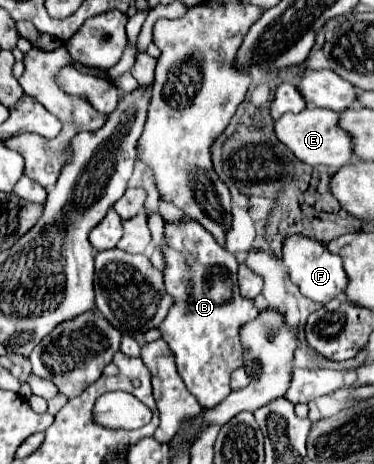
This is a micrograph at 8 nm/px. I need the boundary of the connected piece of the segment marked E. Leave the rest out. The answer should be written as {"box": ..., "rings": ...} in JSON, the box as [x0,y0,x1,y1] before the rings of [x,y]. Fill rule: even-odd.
{"box":[275,107,353,169],"rings":[[[305,107],[301,113],[285,113],[275,121],[275,133],[303,163],[339,169],[353,155],[353,139],[339,127],[339,113],[321,107]]]}

